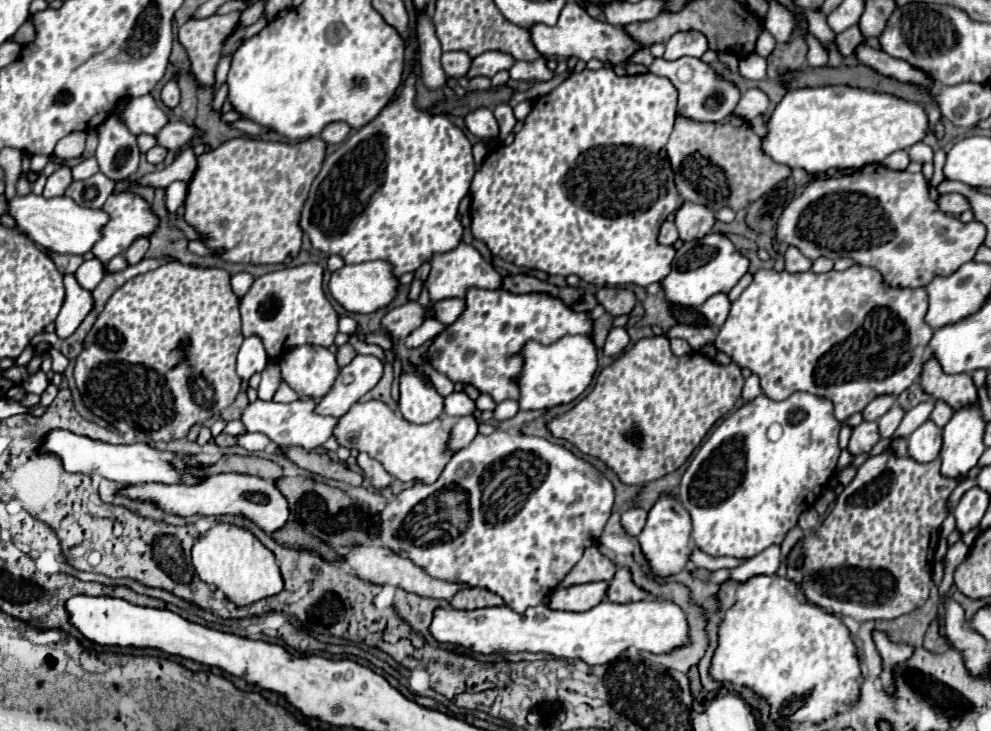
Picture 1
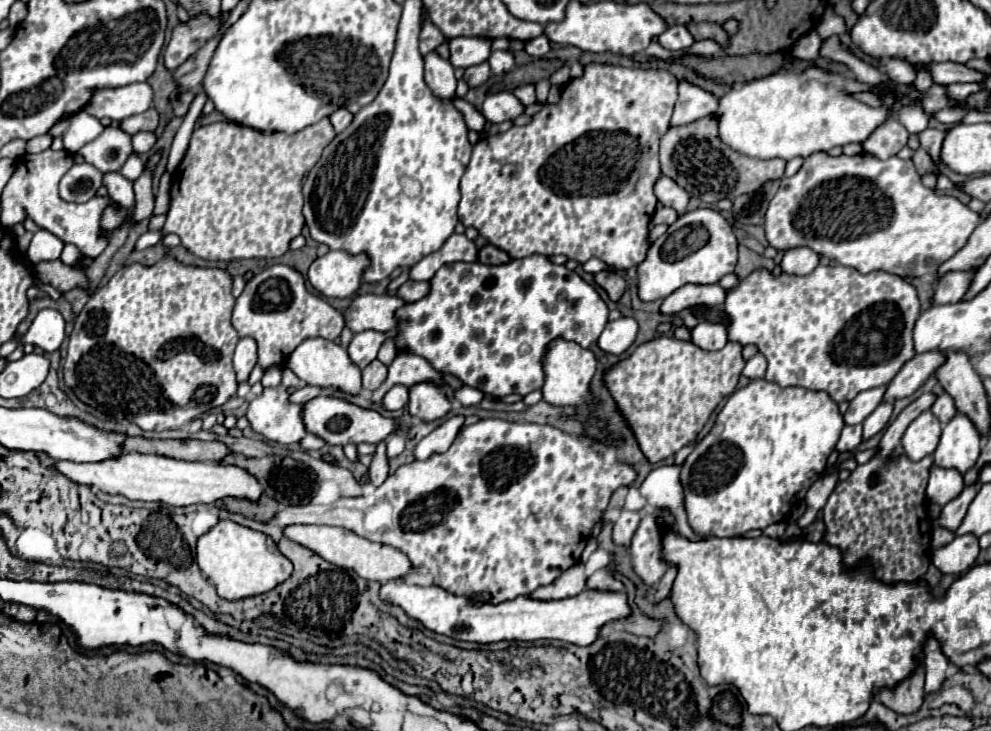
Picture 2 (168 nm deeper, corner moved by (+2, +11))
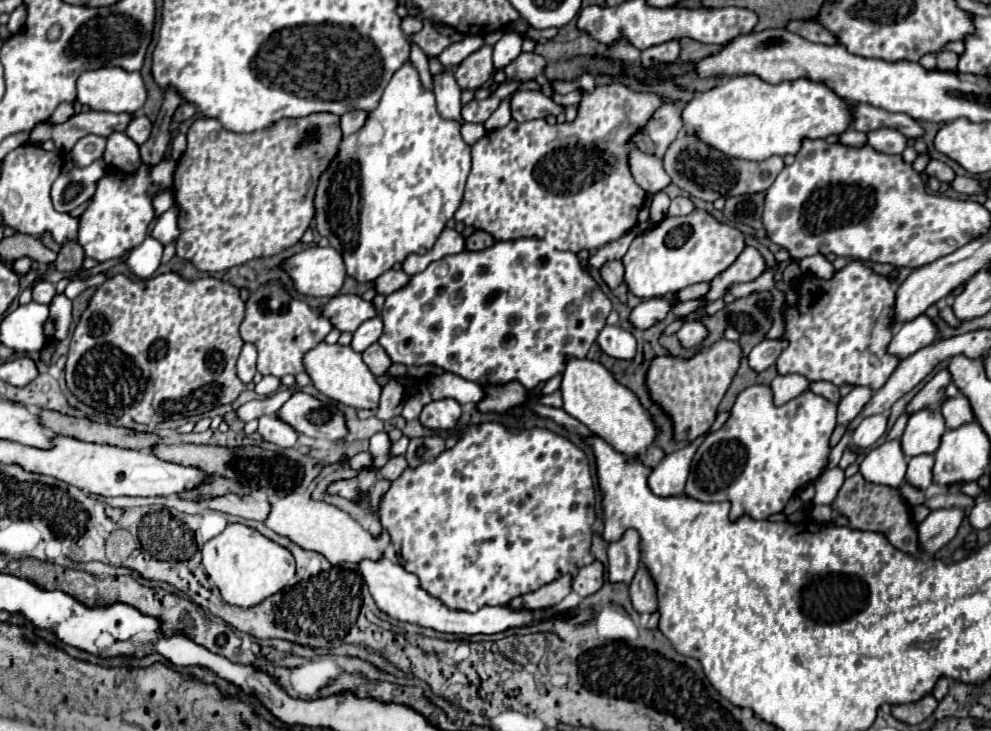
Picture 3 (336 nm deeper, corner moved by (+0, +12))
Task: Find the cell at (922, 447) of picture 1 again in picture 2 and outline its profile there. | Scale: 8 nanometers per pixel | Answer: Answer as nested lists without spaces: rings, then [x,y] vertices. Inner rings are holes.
[[[923,411],[905,431],[901,445],[911,461],[919,461],[931,455],[941,437],[941,423],[931,411]]]

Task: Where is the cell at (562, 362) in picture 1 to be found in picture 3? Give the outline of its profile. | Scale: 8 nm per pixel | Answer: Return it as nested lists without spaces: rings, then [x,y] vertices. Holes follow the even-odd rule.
[[[567,360],[561,382],[563,392],[563,410],[583,422],[593,434],[609,442],[617,452],[627,456],[643,456],[645,450],[657,438],[659,428],[655,426],[651,414],[643,408],[637,394],[627,386],[619,384],[613,374],[599,362],[593,360]]]

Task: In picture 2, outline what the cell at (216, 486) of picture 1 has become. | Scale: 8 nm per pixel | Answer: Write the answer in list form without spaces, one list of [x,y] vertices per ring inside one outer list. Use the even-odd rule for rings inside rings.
[[[127,453],[119,461],[99,461],[99,463],[75,463],[59,461],[55,465],[65,477],[75,483],[95,485],[111,495],[125,495],[127,499],[139,501],[161,501],[171,507],[185,507],[193,503],[215,503],[225,497],[247,499],[257,503],[263,493],[263,485],[245,469],[237,465],[221,463],[203,463],[203,461],[181,461],[159,455],[141,455]]]

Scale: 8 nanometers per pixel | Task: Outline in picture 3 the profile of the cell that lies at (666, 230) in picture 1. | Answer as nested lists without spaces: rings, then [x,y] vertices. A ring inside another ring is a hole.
[[[677,196],[677,198],[671,200],[669,214],[671,214],[671,216],[687,216],[687,214],[691,214],[693,210],[695,210],[695,204],[693,204],[689,198]]]

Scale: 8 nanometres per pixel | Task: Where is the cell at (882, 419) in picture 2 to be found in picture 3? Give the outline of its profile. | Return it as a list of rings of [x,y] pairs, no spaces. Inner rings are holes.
[[[883,414],[867,416],[851,434],[851,440],[857,448],[869,448],[873,446],[887,430],[887,418]]]

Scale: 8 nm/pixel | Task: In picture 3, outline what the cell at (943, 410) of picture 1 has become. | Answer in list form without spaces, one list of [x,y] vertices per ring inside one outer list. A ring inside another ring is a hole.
[[[959,392],[955,398],[947,400],[941,408],[943,416],[945,416],[945,422],[947,422],[947,428],[959,428],[963,424],[969,424],[975,420],[975,414],[973,414],[973,408],[969,404],[969,400]]]

